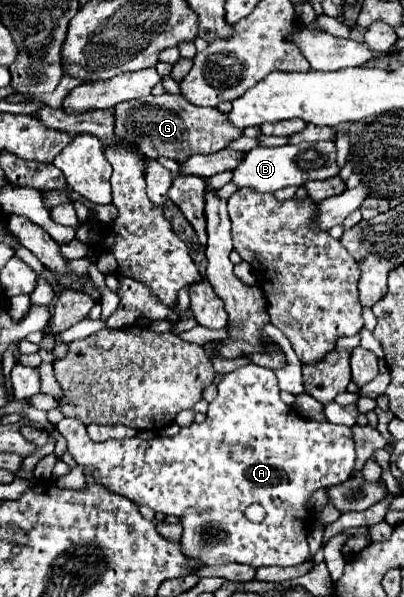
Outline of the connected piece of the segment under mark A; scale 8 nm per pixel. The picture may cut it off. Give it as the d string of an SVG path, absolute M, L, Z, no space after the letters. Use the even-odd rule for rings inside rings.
M258 364L238 368L222 378L218 384L218 396L208 406L206 420L202 424L192 422L172 438L156 436L142 440L138 436L124 440L92 442L86 434L86 426L76 418L62 418L56 430L66 438L68 452L78 466L94 466L94 478L102 482L114 494L126 496L138 506L150 506L162 514L174 514L182 520L182 548L186 556L200 560L208 566L214 564L248 564L260 566L296 566L308 560L306 542L306 502L318 488L330 488L346 482L354 470L354 438L348 426L330 422L308 420L298 412L292 412L280 400L278 380L272 370ZM250 504L260 504L268 512L268 520L258 524L250 522L244 512Z

